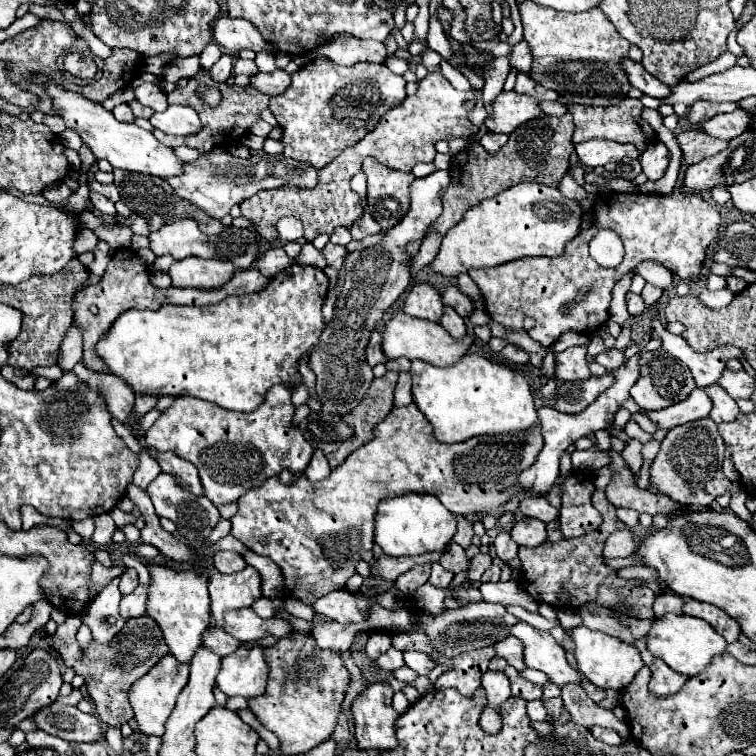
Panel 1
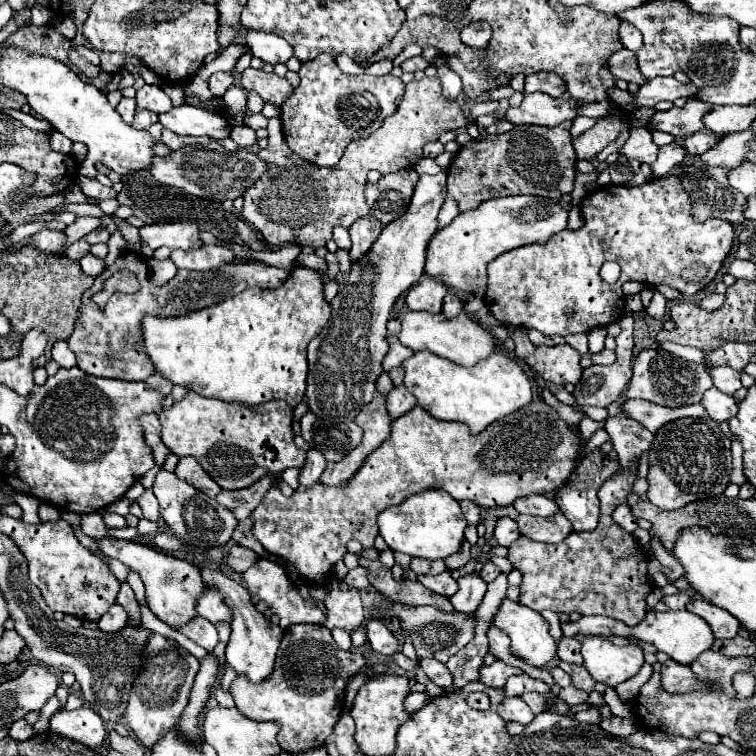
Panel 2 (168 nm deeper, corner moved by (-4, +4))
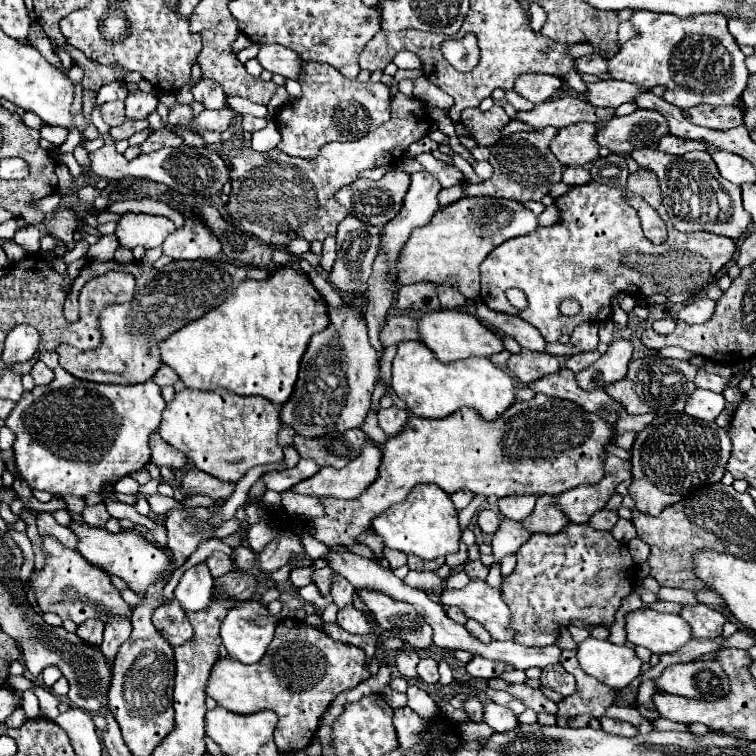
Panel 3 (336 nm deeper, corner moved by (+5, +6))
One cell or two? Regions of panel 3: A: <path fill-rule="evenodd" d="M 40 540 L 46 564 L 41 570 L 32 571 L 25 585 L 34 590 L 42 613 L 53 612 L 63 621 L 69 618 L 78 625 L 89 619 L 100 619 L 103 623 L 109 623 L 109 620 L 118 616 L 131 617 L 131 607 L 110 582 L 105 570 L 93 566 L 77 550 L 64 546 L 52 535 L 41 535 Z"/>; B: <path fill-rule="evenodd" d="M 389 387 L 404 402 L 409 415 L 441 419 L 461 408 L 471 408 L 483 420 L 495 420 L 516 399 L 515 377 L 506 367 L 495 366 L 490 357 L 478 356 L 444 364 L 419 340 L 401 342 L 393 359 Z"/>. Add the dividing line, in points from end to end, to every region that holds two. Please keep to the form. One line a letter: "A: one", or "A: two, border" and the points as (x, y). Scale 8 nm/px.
A: one
B: one

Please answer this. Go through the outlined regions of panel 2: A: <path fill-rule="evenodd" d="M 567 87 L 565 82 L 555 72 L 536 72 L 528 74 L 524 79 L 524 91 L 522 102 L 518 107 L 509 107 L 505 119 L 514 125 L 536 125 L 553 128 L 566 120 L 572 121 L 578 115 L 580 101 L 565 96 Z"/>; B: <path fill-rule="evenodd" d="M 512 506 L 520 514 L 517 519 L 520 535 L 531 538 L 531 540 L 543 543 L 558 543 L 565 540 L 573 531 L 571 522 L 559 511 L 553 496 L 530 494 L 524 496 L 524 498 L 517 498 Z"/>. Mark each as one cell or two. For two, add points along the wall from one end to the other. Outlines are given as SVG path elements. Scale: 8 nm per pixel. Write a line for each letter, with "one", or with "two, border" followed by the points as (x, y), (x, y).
A: two, border (526, 94), (532, 91), (539, 91), (553, 97), (564, 96)
B: two, border (558, 511), (547, 517), (529, 514), (520, 515)

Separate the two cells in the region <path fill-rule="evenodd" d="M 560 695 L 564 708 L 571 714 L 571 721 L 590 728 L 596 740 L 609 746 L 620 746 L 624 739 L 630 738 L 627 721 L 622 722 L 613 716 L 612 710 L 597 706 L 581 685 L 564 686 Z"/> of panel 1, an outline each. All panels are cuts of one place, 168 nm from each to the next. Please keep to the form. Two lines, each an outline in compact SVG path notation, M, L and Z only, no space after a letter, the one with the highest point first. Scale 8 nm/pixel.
M581 685L564 686L561 690L561 699L564 702L564 708L571 714L571 721L593 728L593 726L602 726L615 730L621 739L630 738L630 726L627 721L618 720L613 716L612 710L597 706L594 700L587 696Z
M593 726L593 728L590 728L590 731L596 740L604 742L609 746L620 746L621 743L624 743L624 739L621 739L621 736L612 728Z

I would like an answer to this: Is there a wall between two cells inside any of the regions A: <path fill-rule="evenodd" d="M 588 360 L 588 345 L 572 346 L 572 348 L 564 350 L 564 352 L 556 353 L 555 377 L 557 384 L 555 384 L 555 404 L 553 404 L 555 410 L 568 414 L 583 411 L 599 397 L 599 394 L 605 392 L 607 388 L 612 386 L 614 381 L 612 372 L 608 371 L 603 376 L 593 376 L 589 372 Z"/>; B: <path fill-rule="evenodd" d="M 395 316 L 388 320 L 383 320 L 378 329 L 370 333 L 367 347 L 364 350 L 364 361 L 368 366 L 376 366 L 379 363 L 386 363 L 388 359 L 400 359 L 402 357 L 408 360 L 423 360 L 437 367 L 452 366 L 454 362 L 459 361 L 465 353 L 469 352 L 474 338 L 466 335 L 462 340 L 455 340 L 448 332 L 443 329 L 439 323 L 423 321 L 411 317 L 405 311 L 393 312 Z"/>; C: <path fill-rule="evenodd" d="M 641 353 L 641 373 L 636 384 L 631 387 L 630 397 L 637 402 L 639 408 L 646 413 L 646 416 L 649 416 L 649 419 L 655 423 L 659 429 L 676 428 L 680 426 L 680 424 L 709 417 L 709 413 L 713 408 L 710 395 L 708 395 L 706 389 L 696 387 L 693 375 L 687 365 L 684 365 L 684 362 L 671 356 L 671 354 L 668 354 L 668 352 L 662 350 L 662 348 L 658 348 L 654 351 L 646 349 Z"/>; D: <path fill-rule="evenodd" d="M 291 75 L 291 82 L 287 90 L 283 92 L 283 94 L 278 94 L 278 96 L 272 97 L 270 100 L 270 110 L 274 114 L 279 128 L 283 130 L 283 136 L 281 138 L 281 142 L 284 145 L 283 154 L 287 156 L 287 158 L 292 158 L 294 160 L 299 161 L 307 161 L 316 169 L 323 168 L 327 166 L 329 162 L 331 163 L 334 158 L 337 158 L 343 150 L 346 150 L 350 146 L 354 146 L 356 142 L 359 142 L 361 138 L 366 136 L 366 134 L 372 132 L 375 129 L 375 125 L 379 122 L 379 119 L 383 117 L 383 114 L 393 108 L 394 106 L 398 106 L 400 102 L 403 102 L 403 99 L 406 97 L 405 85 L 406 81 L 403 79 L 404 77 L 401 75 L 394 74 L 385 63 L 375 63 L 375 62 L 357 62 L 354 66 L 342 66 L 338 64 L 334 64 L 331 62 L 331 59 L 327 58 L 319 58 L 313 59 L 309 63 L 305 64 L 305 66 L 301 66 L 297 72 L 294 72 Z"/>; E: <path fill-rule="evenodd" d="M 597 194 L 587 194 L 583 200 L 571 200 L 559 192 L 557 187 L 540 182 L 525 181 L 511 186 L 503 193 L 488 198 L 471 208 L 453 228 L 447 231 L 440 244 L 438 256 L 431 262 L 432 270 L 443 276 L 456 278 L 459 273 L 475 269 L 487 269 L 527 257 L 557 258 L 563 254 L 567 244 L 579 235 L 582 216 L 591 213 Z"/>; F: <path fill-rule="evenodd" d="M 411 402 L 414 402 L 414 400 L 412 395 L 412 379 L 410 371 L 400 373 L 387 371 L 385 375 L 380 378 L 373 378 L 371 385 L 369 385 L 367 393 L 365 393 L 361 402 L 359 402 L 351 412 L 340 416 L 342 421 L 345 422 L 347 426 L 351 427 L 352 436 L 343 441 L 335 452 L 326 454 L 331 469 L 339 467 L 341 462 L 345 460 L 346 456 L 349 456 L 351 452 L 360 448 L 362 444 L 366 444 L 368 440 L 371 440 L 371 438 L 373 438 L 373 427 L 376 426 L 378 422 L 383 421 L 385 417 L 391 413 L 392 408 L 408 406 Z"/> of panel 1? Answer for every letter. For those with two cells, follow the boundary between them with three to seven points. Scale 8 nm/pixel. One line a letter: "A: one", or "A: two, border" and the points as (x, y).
A: two, border (592, 375), (586, 379), (560, 380), (557, 382)
B: two, border (379, 328), (382, 353), (387, 359)
C: two, border (695, 386), (679, 401), (660, 409), (647, 410), (645, 412)
D: one
E: one
F: two, border (399, 373), (393, 390), (394, 406)

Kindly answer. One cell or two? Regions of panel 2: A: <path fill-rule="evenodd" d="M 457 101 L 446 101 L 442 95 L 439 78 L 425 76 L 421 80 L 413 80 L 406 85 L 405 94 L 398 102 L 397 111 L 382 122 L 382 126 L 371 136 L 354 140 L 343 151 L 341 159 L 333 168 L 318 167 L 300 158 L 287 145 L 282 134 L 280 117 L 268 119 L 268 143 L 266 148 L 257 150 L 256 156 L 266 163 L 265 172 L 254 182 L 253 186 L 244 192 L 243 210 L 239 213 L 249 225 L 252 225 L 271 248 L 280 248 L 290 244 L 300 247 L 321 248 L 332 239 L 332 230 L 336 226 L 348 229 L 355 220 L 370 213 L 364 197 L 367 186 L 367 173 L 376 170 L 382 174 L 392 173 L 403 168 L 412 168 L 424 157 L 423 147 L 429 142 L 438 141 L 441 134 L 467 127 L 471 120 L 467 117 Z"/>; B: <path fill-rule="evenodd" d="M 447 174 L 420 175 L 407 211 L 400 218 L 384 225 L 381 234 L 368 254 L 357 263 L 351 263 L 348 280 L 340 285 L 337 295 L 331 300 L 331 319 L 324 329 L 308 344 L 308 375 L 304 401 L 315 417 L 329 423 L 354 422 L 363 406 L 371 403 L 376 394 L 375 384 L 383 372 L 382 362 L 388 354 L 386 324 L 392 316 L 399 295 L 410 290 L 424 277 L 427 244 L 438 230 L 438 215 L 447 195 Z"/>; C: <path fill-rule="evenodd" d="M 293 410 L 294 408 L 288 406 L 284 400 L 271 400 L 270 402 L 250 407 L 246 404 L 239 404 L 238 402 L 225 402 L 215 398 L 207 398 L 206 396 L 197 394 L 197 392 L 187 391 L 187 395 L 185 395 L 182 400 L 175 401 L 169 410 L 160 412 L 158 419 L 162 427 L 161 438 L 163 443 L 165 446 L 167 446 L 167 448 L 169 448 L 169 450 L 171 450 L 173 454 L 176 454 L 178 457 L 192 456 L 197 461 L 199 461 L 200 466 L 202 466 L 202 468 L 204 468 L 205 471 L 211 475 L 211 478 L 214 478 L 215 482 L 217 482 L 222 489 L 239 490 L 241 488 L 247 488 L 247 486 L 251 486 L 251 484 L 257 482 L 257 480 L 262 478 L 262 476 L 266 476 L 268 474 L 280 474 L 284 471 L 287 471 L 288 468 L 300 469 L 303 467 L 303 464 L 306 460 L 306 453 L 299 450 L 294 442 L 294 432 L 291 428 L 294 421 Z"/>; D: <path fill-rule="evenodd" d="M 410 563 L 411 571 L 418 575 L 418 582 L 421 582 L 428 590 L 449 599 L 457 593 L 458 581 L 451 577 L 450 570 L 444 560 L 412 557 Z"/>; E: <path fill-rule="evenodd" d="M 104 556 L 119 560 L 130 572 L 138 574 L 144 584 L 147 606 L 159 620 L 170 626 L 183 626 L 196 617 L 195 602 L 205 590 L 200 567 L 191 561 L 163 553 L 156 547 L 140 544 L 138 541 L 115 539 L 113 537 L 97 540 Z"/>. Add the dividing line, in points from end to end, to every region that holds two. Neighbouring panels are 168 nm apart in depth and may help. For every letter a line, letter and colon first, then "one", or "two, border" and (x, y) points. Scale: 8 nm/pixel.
A: one
B: one
C: one
D: two, border (448, 569), (436, 574), (420, 573), (418, 575)
E: one

